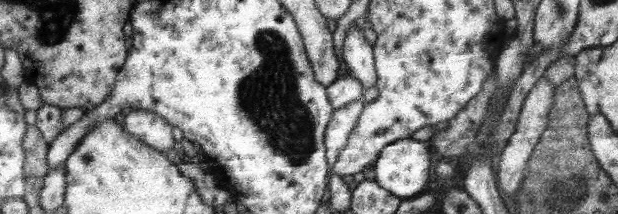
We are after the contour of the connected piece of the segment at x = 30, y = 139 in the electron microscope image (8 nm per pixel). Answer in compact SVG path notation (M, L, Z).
M28 124L25 132L24 146L26 148L25 172L31 189L40 192L45 186L45 176L49 170L49 142L37 126Z

